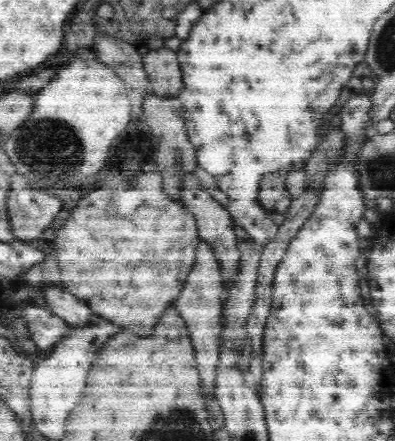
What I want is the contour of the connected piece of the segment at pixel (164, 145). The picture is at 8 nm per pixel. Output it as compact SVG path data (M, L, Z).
M150 93L144 97L142 111L140 121L147 123L154 135L157 135L156 165L158 165L160 175L164 177L164 193L181 200L181 179L192 172L197 165L196 150L190 143L185 128L183 118L185 108L177 96L163 98Z

